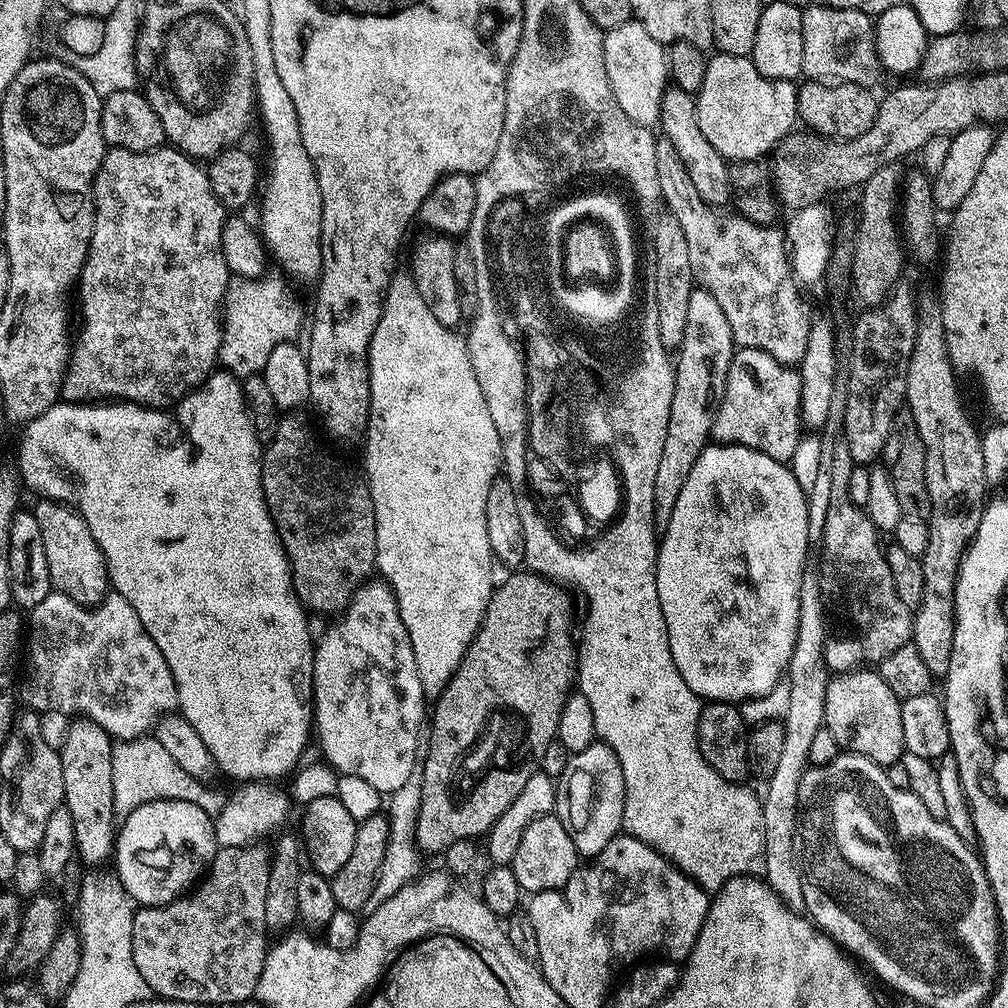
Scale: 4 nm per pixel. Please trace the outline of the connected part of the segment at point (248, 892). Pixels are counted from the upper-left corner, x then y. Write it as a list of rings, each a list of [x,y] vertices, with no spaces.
[[[221,847],[194,890],[169,904],[136,908],[132,935],[134,966],[138,966],[138,974],[146,978],[148,987],[157,997],[194,1002],[198,1006],[240,1004],[255,997],[264,957],[270,947],[263,922],[270,852],[254,847]]]

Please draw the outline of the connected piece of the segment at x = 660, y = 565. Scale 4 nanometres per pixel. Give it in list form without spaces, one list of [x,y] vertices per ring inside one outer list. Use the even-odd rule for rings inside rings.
[[[709,446],[694,462],[694,470],[690,470],[690,478],[686,478],[686,486],[682,486],[682,494],[678,494],[678,503],[674,506],[674,514],[670,514],[668,527],[663,529],[662,539],[656,553],[656,585],[658,586],[658,602],[662,606],[662,618],[666,618],[666,634],[670,642],[670,654],[674,654],[674,666],[678,666],[678,674],[686,681],[686,686],[694,690],[694,694],[704,702],[743,702],[759,696],[770,694],[774,686],[781,683],[785,675],[790,654],[794,650],[794,642],[798,634],[798,618],[800,617],[800,587],[806,575],[804,563],[808,560],[808,498],[805,490],[798,484],[787,463],[770,458],[753,448],[739,446]]]

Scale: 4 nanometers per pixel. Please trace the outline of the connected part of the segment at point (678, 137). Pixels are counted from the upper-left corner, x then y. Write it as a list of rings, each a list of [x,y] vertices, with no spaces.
[[[669,86],[664,90],[662,98],[662,110],[660,111],[660,122],[658,125],[663,139],[674,142],[674,150],[682,158],[682,166],[686,166],[686,174],[690,174],[690,182],[694,182],[694,188],[708,204],[713,206],[724,206],[728,196],[733,195],[732,183],[728,177],[729,161],[706,142],[706,134],[702,134],[698,126],[698,114],[696,113],[696,102],[693,93],[684,92],[677,86]]]

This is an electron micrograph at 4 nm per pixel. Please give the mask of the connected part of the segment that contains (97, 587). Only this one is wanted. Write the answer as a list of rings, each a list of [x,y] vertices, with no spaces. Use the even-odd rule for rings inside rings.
[[[57,500],[35,501],[34,511],[38,518],[38,530],[42,530],[42,546],[46,550],[46,566],[50,570],[50,582],[53,589],[66,598],[74,598],[77,606],[95,606],[104,601],[110,591],[108,563],[104,561],[90,526],[81,518],[80,513]]]

